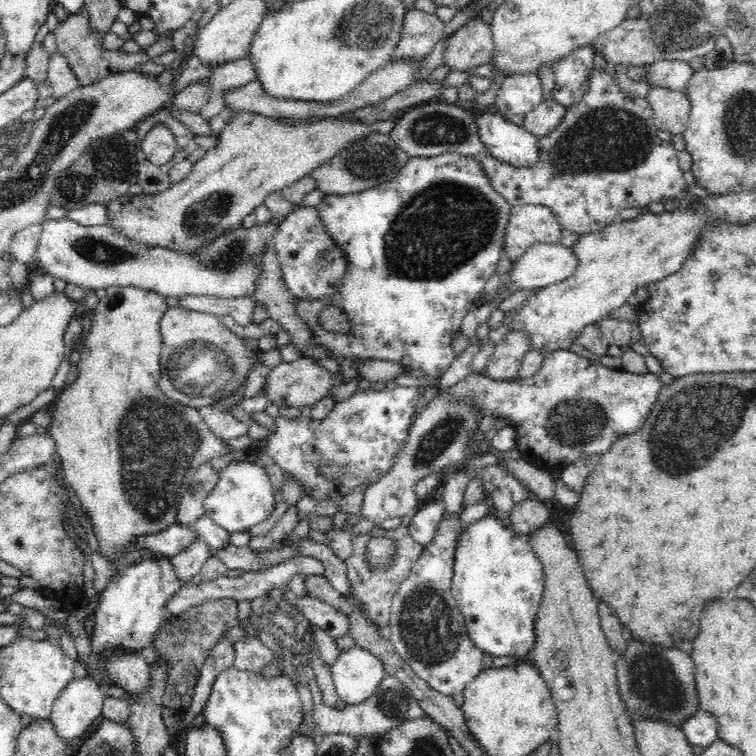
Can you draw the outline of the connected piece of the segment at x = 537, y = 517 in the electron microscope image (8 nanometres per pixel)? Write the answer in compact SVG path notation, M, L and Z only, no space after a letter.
M532 497L515 504L507 518L516 534L530 535L550 521L550 513L545 502Z

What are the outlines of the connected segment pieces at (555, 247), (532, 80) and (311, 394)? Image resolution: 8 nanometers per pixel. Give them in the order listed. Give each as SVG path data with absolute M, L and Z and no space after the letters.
M561 242L535 243L503 277L515 290L533 291L566 280L576 267L574 251Z
M536 72L510 74L498 89L492 109L504 117L524 116L542 100L542 81Z
M301 357L293 362L278 364L267 377L264 393L270 404L280 407L288 406L301 410L304 406L313 407L324 399L334 388L331 372L320 367L312 357Z

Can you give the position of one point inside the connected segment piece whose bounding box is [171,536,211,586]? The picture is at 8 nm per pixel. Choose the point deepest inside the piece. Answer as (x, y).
(188, 563)

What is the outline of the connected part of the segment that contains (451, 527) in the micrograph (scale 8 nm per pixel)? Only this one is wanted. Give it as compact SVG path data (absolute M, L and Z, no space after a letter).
M444 512L436 536L411 566L408 578L394 594L389 626L395 651L429 687L454 696L481 673L483 652L469 637L465 619L451 593L455 548L460 534L458 513Z

